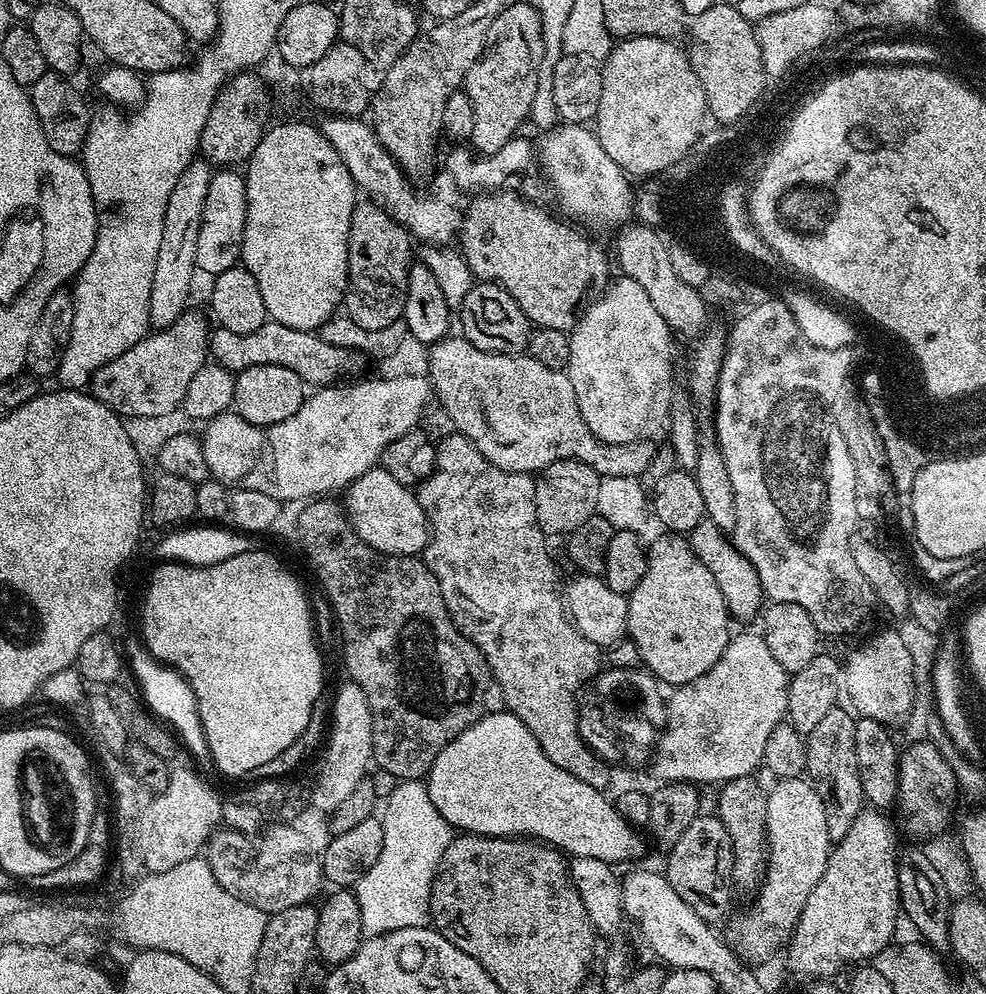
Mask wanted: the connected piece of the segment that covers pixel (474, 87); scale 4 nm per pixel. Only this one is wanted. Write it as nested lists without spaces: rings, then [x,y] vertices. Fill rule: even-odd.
[[[527,2],[504,6],[490,23],[484,52],[469,68],[462,91],[474,105],[474,130],[470,144],[481,156],[493,156],[519,132],[520,123],[530,117],[534,90],[538,90],[544,39],[540,15]]]

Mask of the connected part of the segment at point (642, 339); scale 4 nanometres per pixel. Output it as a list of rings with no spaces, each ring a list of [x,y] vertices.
[[[626,275],[619,279],[613,279],[597,295],[600,297],[583,309],[568,337],[570,358],[566,371],[574,385],[578,410],[586,418],[586,426],[607,444],[655,437],[655,432],[667,425],[674,391],[674,333],[638,282]]]

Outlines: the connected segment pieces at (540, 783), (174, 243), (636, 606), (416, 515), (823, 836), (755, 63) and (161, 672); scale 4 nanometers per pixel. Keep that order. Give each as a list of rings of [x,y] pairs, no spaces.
[[[510,711],[487,713],[475,720],[454,742],[450,742],[434,758],[426,783],[434,810],[453,829],[474,836],[503,836],[505,838],[531,838],[543,842],[569,857],[598,858],[602,862],[619,866],[623,860],[636,860],[644,852],[644,840],[637,829],[624,820],[615,803],[604,797],[599,788],[566,774],[562,766],[554,766],[538,746],[534,734]]]
[[[203,158],[192,160],[174,182],[170,202],[166,202],[166,218],[162,218],[162,242],[158,245],[158,262],[154,262],[154,282],[150,286],[148,323],[153,329],[170,327],[189,307],[192,279],[198,276],[198,230],[202,230],[202,209],[206,207],[206,190],[210,190],[213,165]]]
[[[683,535],[662,536],[647,545],[646,551],[646,574],[627,597],[627,635],[638,646],[641,665],[657,681],[665,680],[671,686],[689,684],[722,658],[730,639],[728,607],[714,574],[698,562]]]
[[[377,466],[366,470],[366,474],[348,485],[343,496],[342,504],[348,513],[348,520],[362,542],[387,556],[419,557],[423,553],[430,535],[428,519],[409,485],[398,482],[392,474]]]
[[[780,778],[775,783],[773,788],[767,789],[768,863],[764,865],[764,875],[754,893],[756,901],[745,912],[727,921],[727,939],[732,951],[752,966],[770,959],[787,945],[802,914],[802,906],[806,906],[806,898],[810,898],[810,890],[818,886],[818,878],[822,878],[826,870],[830,851],[826,810],[811,783],[804,778]]]
[[[714,2],[710,10],[702,10],[691,17],[690,27],[686,32],[687,38],[688,61],[690,66],[694,66],[694,74],[698,74],[698,82],[702,82],[702,90],[708,103],[707,108],[725,119],[731,119],[744,112],[761,88],[762,50],[758,46],[753,21],[744,18],[735,3]]]
[[[136,633],[128,634],[122,639],[122,652],[130,662],[130,668],[140,686],[138,687],[141,699],[150,712],[163,723],[166,723],[176,734],[181,745],[186,746],[196,765],[203,773],[213,771],[214,765],[206,742],[205,730],[201,724],[200,712],[197,710],[197,698],[189,682],[180,672],[171,665],[163,664],[149,654],[143,639]]]

